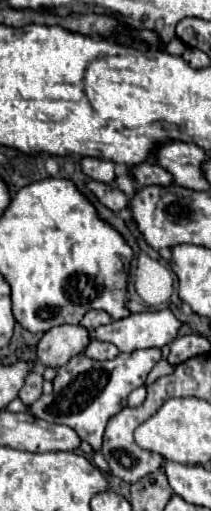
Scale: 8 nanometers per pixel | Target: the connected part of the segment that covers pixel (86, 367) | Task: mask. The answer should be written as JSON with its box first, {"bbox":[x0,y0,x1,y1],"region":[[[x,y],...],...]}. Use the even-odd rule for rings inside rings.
{"bbox":[29,348,161,452],"region":[[[159,348],[135,350],[131,354],[117,354],[113,360],[105,362],[97,362],[87,358],[85,354],[77,354],[65,366],[59,368],[57,378],[53,380],[53,394],[49,396],[43,394],[29,408],[29,414],[47,422],[65,424],[73,428],[81,440],[89,442],[93,452],[99,452],[107,420],[127,404],[127,396],[131,390],[145,384],[147,374],[159,360],[161,360]]]}

